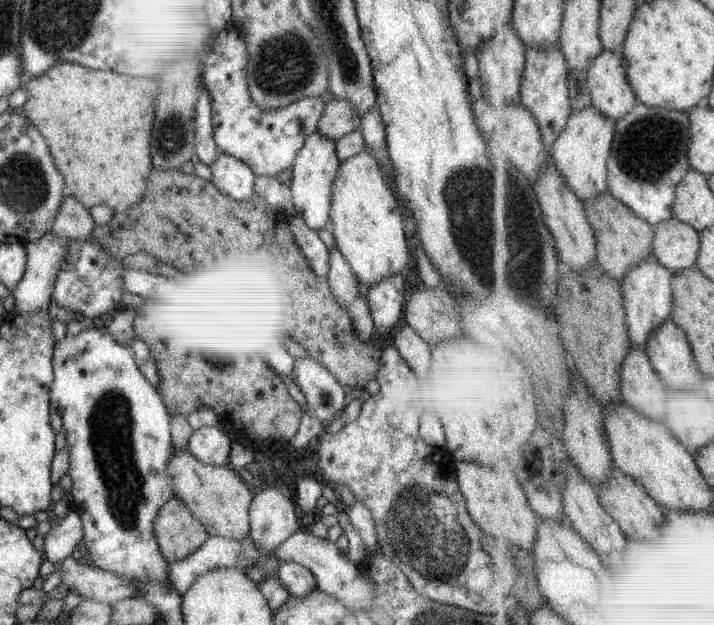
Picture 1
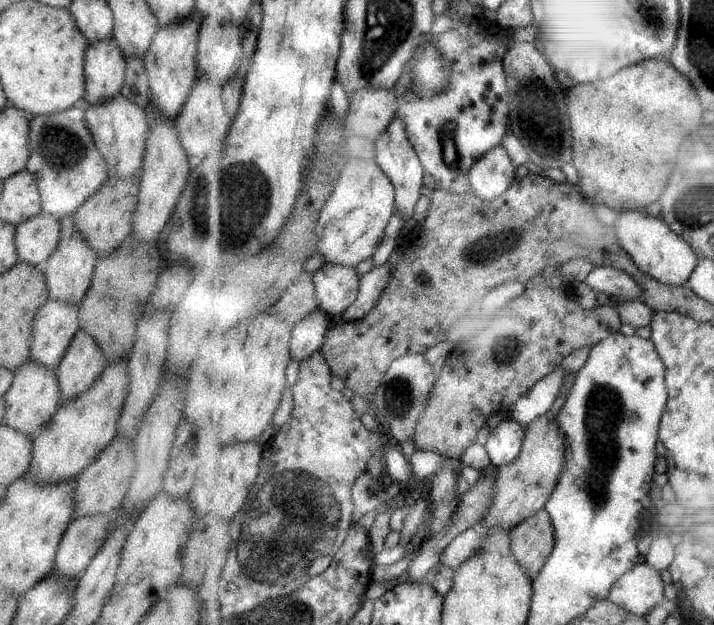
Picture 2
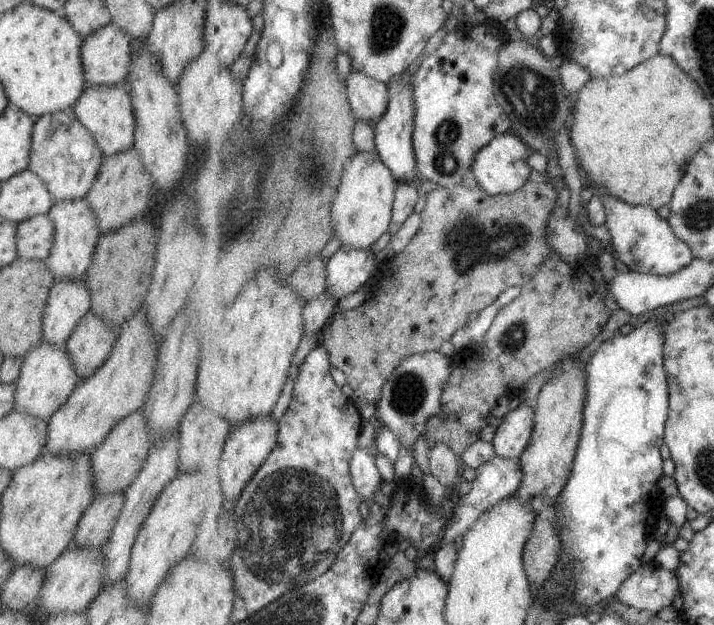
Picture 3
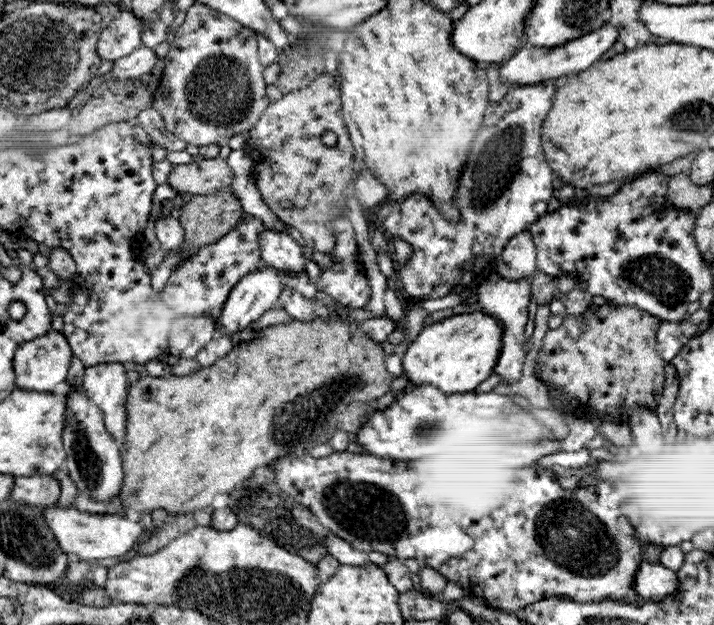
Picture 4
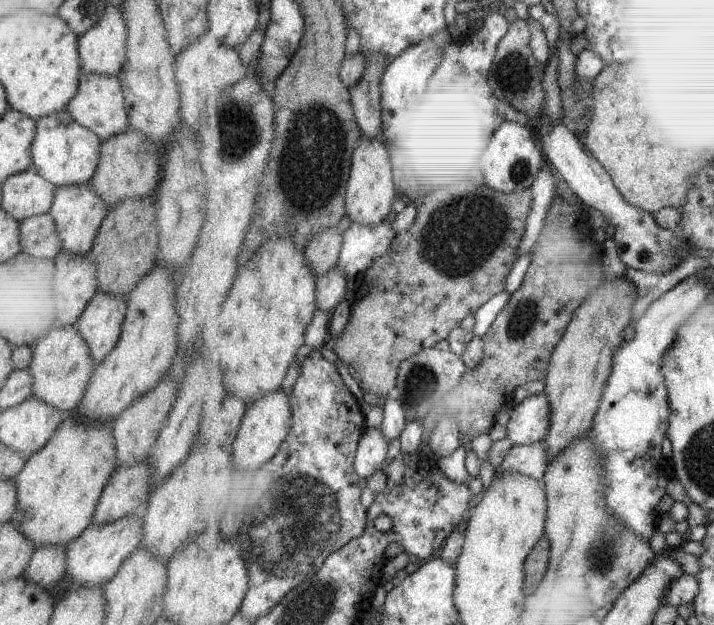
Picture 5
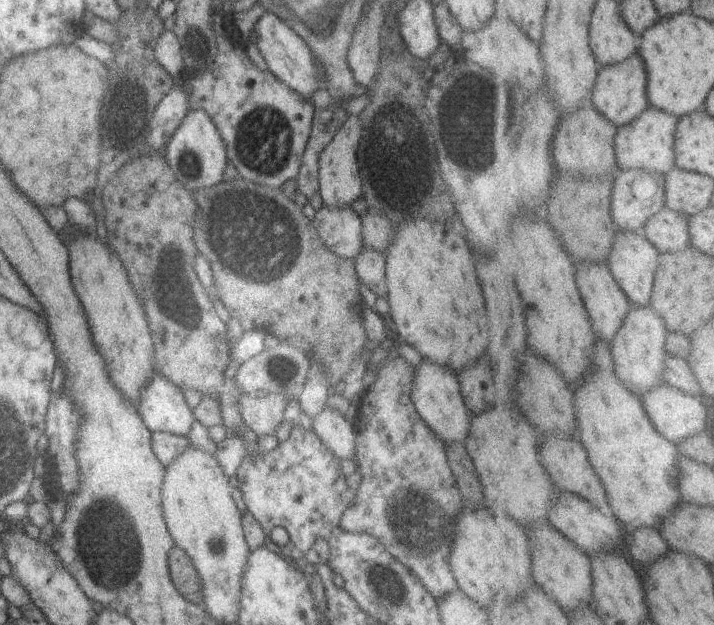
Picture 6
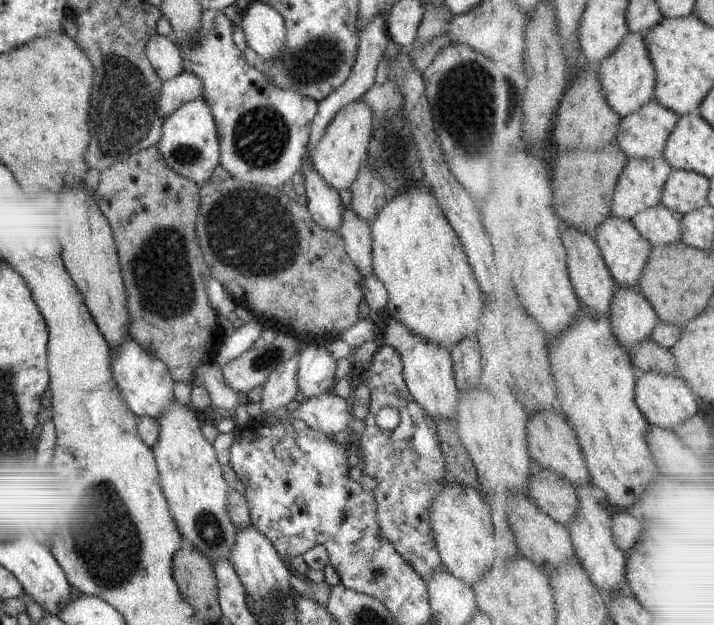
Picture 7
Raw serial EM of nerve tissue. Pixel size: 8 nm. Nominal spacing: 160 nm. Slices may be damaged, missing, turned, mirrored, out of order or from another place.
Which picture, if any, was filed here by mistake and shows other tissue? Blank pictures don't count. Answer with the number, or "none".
4

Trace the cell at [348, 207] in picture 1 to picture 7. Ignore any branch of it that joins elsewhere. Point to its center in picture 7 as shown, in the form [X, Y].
[337, 157]

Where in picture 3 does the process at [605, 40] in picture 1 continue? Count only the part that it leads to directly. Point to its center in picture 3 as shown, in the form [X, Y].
[85, 13]

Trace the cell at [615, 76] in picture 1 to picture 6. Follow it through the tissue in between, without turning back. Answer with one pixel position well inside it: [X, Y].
[611, 41]

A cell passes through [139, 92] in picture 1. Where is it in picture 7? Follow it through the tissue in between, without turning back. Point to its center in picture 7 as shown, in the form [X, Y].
[34, 99]

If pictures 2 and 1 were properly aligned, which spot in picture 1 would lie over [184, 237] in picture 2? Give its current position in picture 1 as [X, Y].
[529, 237]

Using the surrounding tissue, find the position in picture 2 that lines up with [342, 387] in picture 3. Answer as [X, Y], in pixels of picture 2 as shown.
[342, 387]

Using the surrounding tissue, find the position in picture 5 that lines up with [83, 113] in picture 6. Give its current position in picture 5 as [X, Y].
[630, 113]

